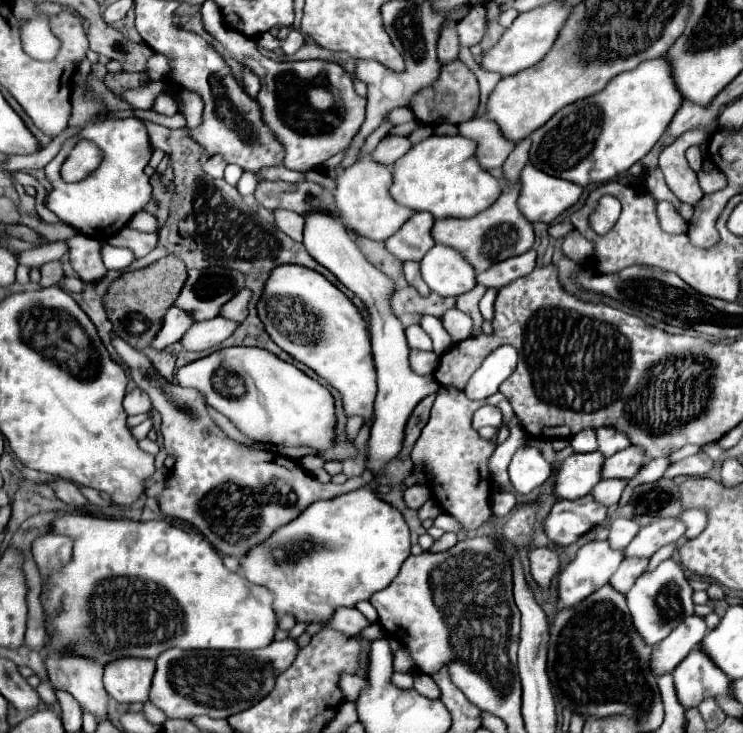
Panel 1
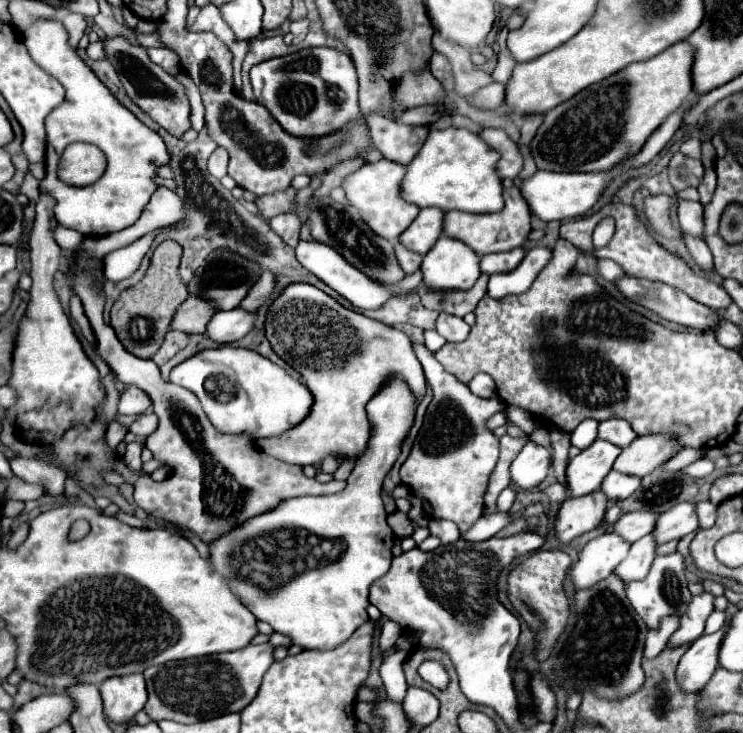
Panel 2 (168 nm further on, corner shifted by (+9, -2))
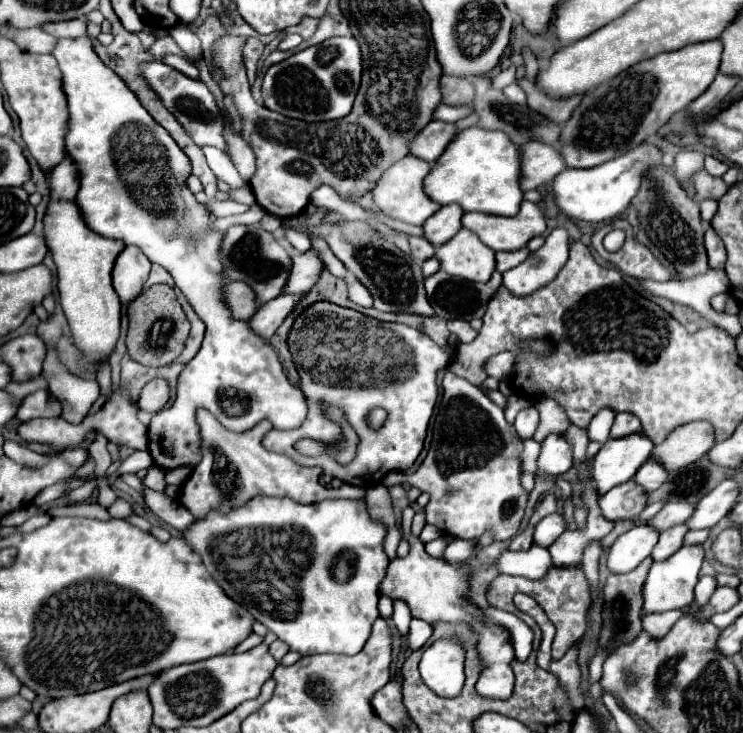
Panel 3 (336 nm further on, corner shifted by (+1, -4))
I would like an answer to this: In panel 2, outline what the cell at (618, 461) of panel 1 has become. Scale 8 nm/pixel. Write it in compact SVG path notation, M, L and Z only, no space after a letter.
M666 434L638 436L628 448L622 450L618 460L614 462L614 470L642 478L648 472L654 472L656 468L666 464L680 450L682 444L676 440L676 436Z

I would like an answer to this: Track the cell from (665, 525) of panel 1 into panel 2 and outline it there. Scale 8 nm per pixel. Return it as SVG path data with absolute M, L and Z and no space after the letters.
M684 502L676 504L676 508L670 508L664 512L656 522L656 542L664 544L670 540L680 540L682 536L698 530L698 514L696 514L696 502Z

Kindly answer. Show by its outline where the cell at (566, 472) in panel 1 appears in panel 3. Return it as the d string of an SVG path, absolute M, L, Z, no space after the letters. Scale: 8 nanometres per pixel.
M642 432L630 434L628 438L604 442L590 464L590 478L598 494L604 494L618 484L628 482L648 460L652 446L654 444Z

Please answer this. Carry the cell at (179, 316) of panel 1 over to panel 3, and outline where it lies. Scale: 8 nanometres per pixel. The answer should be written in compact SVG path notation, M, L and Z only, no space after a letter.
M230 282L228 286L224 286L222 290L224 294L224 302L232 314L232 318L236 320L246 320L254 314L254 310L258 308L258 304L254 302L254 294L248 286L244 286L244 282Z

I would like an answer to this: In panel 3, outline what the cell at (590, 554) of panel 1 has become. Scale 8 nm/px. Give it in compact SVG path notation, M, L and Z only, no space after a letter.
M638 524L616 538L606 550L606 568L612 574L628 574L644 558L650 556L652 546L658 542L658 530L648 524Z

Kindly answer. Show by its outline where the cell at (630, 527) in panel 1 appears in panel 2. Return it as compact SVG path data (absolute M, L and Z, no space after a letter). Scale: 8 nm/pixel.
M630 512L624 514L616 524L614 532L624 536L628 542L636 542L642 536L650 534L654 530L654 524L658 520L658 512Z

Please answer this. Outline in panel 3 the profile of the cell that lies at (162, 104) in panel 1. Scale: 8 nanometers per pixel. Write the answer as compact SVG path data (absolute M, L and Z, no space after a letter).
M142 62L140 64L140 72L142 78L148 82L148 86L156 92L156 96L162 100L162 104L176 116L176 120L182 124L182 128L186 130L186 134L198 144L198 146L216 146L220 150L226 150L226 142L224 142L224 120L220 110L214 104L214 96L210 94L210 90L194 78L188 78L186 74L180 74L178 70L162 64L162 62Z

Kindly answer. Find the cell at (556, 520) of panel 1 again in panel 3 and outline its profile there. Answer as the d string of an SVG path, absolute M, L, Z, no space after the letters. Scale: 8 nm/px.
M624 482L598 498L598 506L606 520L632 518L646 506L646 492L636 482Z

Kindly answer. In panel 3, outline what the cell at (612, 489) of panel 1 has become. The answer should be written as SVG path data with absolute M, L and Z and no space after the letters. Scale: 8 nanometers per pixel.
M646 460L632 480L638 482L638 486L642 486L646 492L652 492L662 486L664 478L668 478L668 472L662 466L658 466L654 460Z

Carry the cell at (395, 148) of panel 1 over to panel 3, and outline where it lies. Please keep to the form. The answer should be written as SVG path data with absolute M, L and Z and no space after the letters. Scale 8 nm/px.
M430 122L424 130L420 130L412 140L410 140L410 154L416 158L422 158L426 162L434 162L444 148L448 146L450 138L458 132L454 124L446 122Z

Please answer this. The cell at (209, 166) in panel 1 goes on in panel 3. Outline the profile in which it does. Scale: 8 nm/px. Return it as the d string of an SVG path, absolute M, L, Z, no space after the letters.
M226 132L226 144L228 144L228 152L226 154L230 156L230 160L236 166L238 174L248 182L248 178L256 170L256 158L254 158L250 146L236 132Z

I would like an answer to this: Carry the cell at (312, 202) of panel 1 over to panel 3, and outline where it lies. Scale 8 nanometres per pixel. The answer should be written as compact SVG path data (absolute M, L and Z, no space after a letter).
M342 220L336 224L320 224L308 227L308 236L324 238L334 252L334 256L352 272L372 294L374 308L384 312L412 312L412 314L434 314L432 306L426 300L424 292L424 276L420 272L420 264L402 252L396 244L388 242L382 234L378 234L364 220Z

